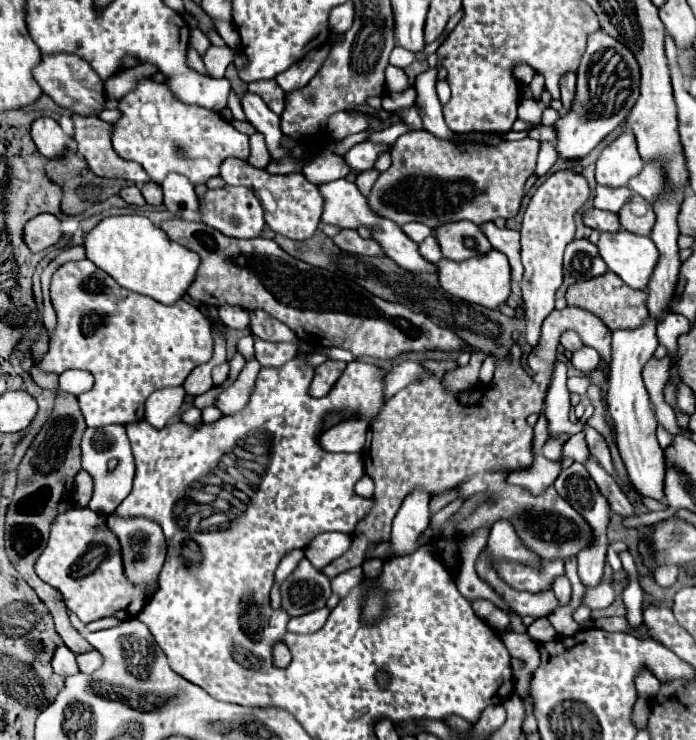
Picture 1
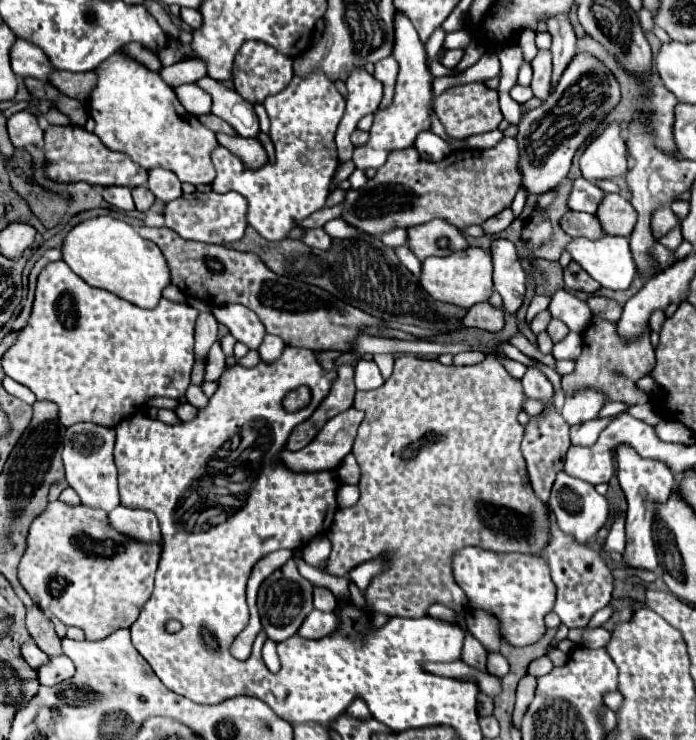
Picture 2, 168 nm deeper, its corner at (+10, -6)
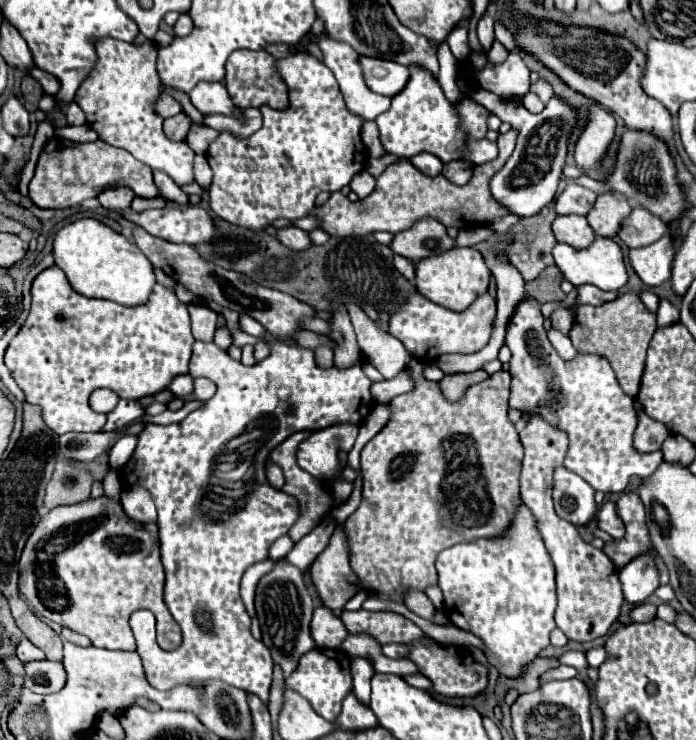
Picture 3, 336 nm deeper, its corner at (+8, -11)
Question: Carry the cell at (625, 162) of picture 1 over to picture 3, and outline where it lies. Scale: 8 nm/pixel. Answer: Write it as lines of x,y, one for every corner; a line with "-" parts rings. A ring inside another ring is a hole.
592,105
588,111
588,123
576,141
574,159
582,169
596,169
614,137
616,121
598,105

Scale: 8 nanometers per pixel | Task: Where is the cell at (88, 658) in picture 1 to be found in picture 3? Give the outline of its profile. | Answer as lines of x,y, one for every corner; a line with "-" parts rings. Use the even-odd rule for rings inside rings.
30,661
24,671
24,687
34,693
56,693
66,683
66,671
60,661

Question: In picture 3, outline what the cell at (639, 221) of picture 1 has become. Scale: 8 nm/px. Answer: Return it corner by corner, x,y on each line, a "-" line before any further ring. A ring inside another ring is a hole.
602,193
598,195
594,207
588,211
586,221
598,237
614,237
620,229
618,223
622,223
622,219
630,215
630,211
632,205
626,203
624,197

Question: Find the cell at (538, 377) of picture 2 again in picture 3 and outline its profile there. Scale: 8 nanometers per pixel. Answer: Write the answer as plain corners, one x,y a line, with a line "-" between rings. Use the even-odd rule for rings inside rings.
534,417
520,433
520,441
524,445
520,495
522,501
534,513
546,549
556,567
556,585
558,585
556,625
570,641
580,641
580,643
594,641
598,637
608,635
612,623
618,619
622,607
622,587
612,561
602,553
602,549
584,543
576,527
560,519
554,511
552,471
554,467
564,463
564,455
568,451
568,435
564,431
550,427
550,423
546,423
542,417

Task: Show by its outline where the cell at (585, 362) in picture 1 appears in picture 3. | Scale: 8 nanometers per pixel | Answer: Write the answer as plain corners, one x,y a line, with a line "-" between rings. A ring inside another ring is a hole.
550,329
550,331
548,331
548,339
550,339
550,343
554,345
554,349
558,351
558,355
560,355
562,359
572,359
572,357
578,353
578,351
574,349
572,341
568,339
568,335
562,335
560,331

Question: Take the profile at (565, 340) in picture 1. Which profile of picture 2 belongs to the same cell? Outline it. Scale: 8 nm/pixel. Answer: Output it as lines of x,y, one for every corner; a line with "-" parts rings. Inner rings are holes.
552,318
552,322
548,324
546,332
548,332
548,336
552,338
552,342
556,344
556,342
560,342
560,338
564,338
564,334
568,334
570,330
568,330
568,326
566,326
562,320
556,320
556,318

